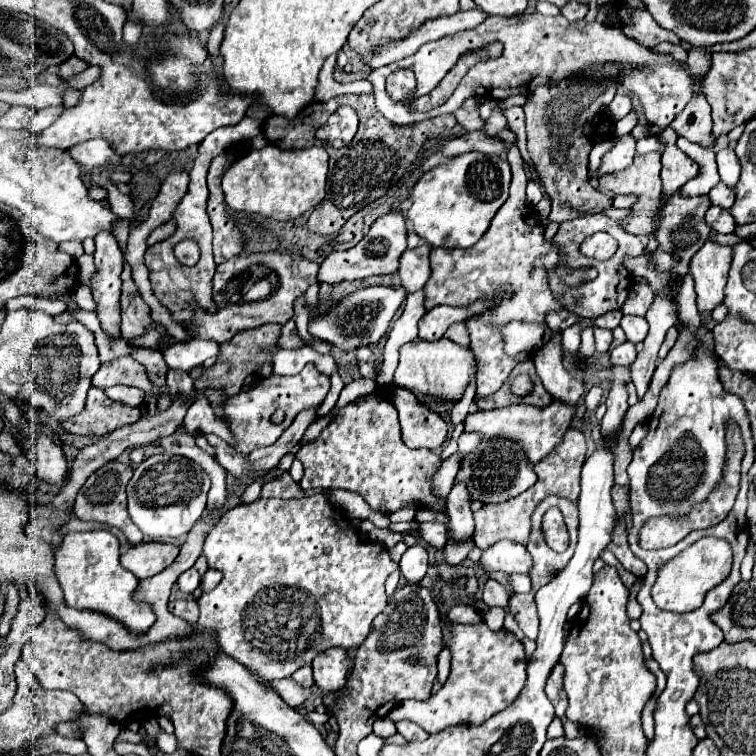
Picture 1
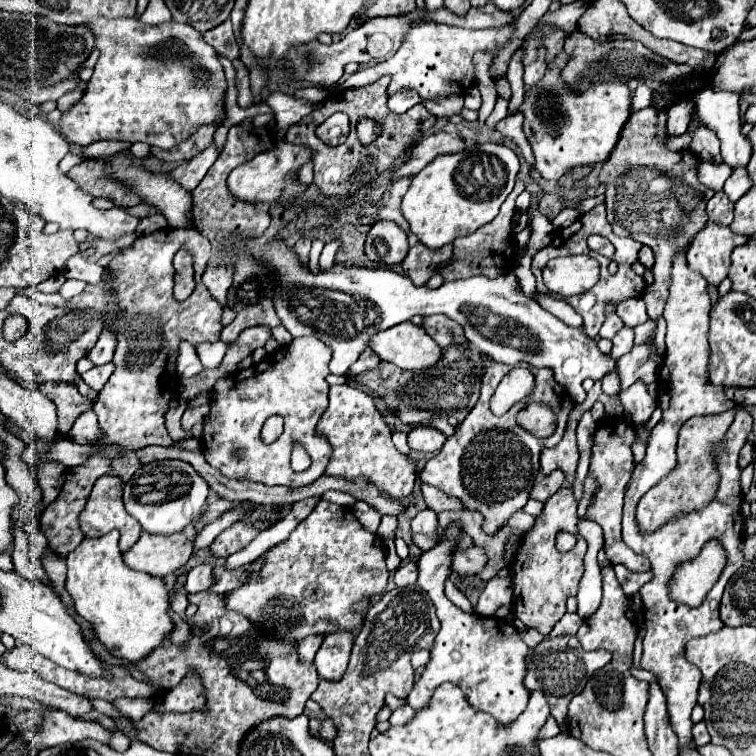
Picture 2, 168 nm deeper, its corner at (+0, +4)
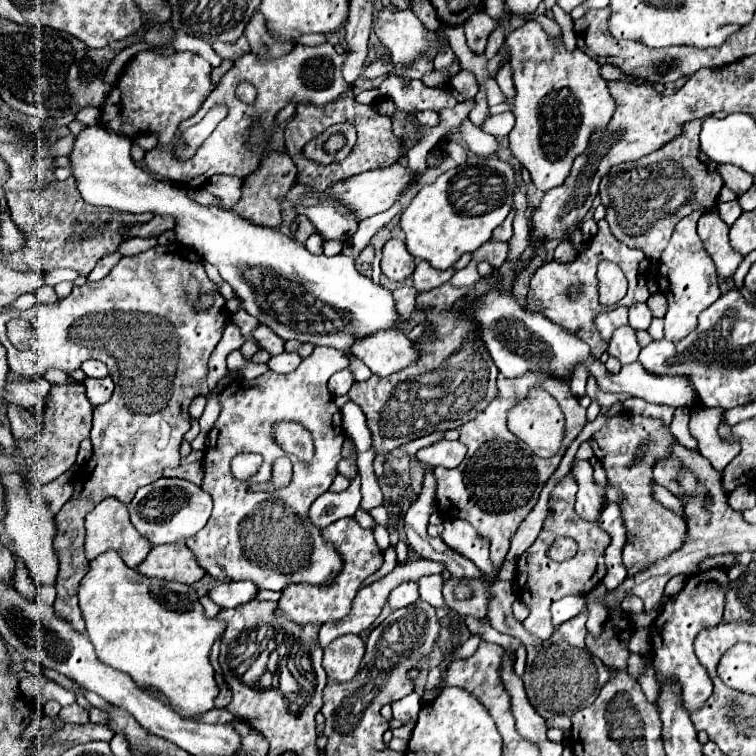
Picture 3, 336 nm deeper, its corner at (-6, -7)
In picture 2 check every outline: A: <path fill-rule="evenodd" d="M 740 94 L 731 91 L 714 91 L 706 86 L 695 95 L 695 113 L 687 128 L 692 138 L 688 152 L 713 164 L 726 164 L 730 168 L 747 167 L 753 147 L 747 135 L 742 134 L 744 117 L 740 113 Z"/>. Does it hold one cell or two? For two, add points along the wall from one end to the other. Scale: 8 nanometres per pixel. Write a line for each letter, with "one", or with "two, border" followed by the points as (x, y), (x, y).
A: two, border (694, 114), (696, 115), (697, 122), (709, 128), (719, 140), (720, 155), (723, 163)

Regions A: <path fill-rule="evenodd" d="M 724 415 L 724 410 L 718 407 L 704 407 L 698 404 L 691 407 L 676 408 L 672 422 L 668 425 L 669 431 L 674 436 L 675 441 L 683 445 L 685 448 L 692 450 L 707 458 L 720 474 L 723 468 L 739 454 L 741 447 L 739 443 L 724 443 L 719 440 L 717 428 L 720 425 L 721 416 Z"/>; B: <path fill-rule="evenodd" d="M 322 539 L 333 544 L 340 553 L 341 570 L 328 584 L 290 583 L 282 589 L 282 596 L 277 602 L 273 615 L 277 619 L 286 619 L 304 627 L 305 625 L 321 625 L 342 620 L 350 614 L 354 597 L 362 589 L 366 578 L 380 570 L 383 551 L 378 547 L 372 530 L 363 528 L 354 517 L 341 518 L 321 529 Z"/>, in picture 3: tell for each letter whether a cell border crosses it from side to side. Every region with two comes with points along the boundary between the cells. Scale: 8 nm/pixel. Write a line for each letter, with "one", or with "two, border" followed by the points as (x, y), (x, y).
A: two, border (692, 408), (689, 413), (688, 432), (697, 441), (698, 452)
B: one

